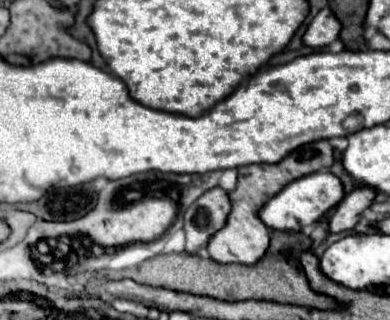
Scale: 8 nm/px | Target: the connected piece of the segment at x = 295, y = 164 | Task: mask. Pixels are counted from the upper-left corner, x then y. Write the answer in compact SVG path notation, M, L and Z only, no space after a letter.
M319 140L307 146L301 146L293 150L287 158L283 158L277 164L251 164L251 166L241 166L239 168L239 182L233 192L229 192L233 210L229 214L229 220L223 230L219 230L211 240L209 240L209 254L215 262L225 262L225 264L255 264L263 254L267 254L269 244L271 244L271 230L263 224L259 218L259 206L279 194L287 182L293 182L295 178L303 178L307 174L319 172L319 170L329 170L335 162L333 156L333 146L327 140Z

